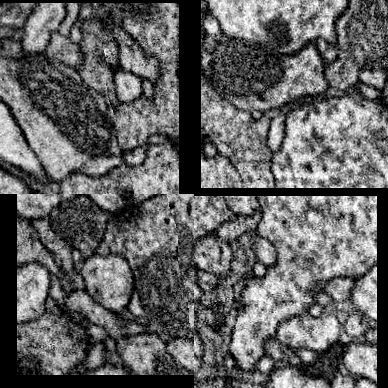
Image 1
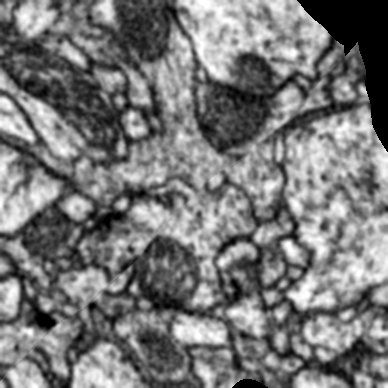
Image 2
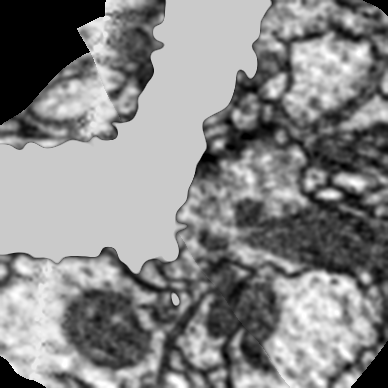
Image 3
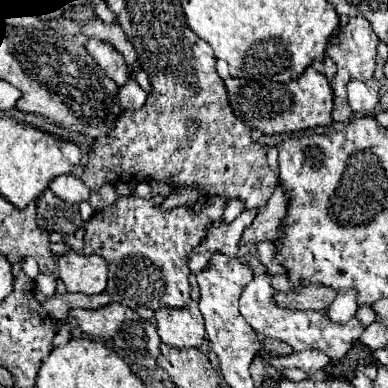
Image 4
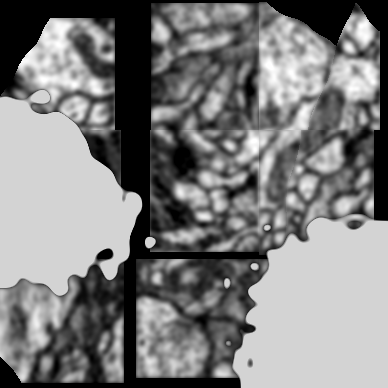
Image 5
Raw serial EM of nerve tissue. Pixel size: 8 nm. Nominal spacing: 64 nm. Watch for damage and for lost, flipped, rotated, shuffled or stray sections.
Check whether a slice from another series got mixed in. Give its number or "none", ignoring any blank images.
5

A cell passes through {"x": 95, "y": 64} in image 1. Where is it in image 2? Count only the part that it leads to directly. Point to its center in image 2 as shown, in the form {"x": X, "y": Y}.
{"x": 109, "y": 81}

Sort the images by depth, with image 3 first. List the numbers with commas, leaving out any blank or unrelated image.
3, 4, 2, 1

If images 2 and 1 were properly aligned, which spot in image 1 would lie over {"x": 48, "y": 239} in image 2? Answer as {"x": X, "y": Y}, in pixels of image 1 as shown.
{"x": 77, "y": 223}

